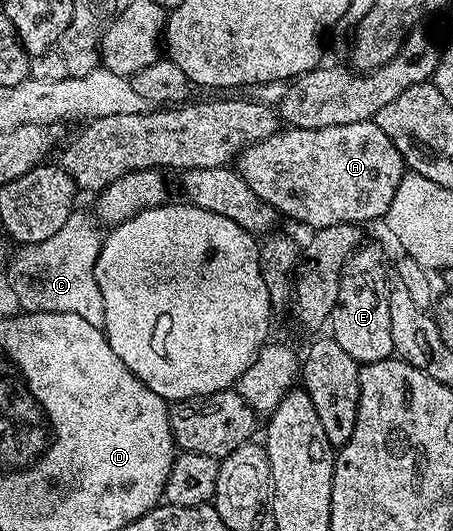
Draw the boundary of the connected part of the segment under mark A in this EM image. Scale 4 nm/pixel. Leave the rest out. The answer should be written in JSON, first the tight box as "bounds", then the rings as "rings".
{"bounds":[234,120,406,231],"rings":[[[375,120],[350,123],[346,126],[322,127],[320,130],[281,128],[279,133],[270,135],[270,139],[262,139],[258,143],[244,148],[234,162],[234,168],[242,179],[246,179],[246,187],[250,187],[250,191],[254,191],[254,195],[258,195],[258,199],[262,199],[270,208],[275,209],[277,214],[284,216],[285,213],[286,216],[293,217],[294,220],[301,221],[304,225],[309,225],[309,230],[312,231],[325,229],[331,225],[359,226],[360,221],[378,220],[379,222],[390,207],[391,200],[394,199],[394,193],[406,172],[406,166],[398,147],[394,147],[394,143],[390,143],[390,135],[386,135],[386,131],[382,131],[382,127],[378,127]]]}

